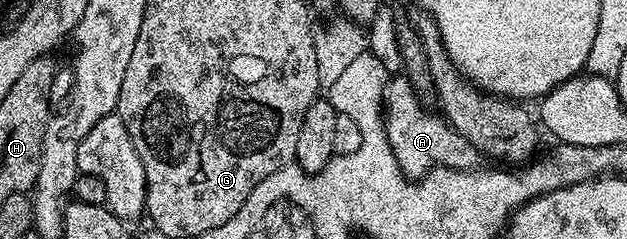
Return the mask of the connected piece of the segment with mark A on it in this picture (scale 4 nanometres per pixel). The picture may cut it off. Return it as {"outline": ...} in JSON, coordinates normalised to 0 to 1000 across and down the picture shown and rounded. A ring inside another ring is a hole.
{"outline":[[[628,314],[616,343],[612,410],[612,502],[619,598],[632,649],[632,682],[641,703],[646,741],[671,749],[687,707],[754,707],[764,686],[766,644],[740,565],[721,536],[710,490],[691,452],[678,456],[675,414],[659,347],[646,314]]]}

